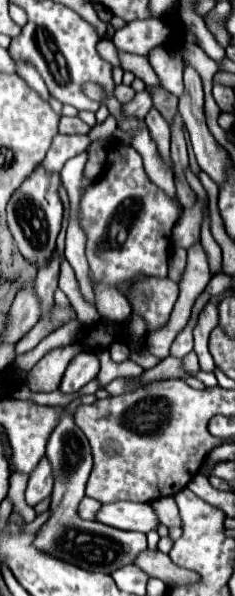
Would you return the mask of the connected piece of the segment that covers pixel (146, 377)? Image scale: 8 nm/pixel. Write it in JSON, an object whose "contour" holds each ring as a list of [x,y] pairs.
{"contour":[[[163,359],[157,367],[145,371],[139,379],[149,383],[149,381],[159,381],[159,379],[171,379],[171,377],[183,377],[183,369],[181,369],[181,359]]]}

